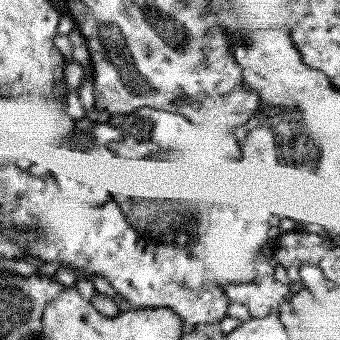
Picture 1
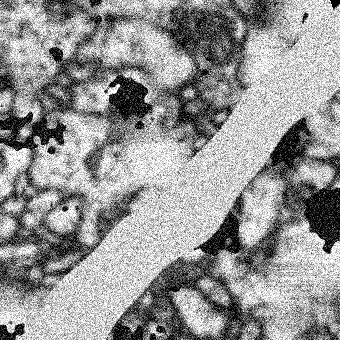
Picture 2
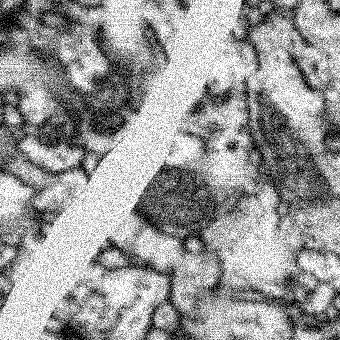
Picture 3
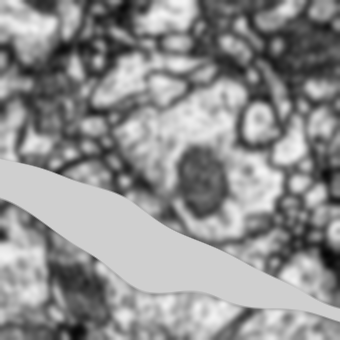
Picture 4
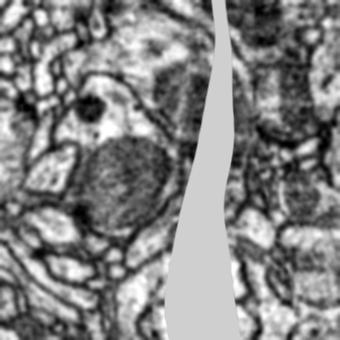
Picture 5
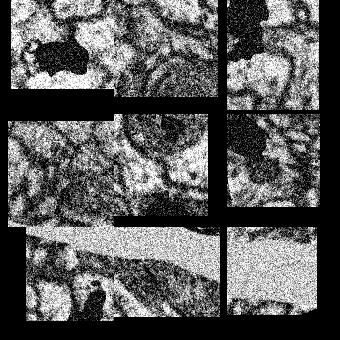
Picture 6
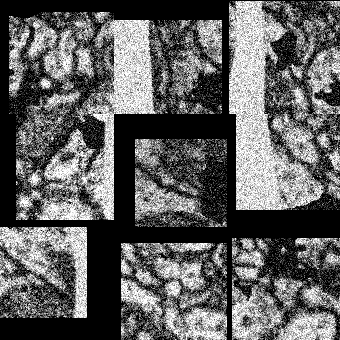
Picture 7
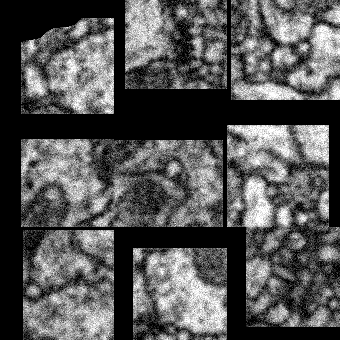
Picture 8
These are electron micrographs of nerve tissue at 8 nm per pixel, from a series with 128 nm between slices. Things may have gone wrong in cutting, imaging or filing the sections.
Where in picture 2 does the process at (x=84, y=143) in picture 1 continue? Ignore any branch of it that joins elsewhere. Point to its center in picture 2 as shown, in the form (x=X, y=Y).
(x=63, y=219)

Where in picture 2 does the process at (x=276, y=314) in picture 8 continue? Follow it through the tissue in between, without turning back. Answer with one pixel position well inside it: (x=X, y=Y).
(x=36, y=208)

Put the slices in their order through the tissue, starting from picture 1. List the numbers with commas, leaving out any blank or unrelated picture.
1, 3, 6, 7, 5, 8, 4, 2

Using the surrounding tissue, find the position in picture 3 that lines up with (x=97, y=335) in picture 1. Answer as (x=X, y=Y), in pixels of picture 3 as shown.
(x=104, y=298)

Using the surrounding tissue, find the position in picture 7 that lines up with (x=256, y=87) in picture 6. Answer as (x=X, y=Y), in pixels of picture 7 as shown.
(x=310, y=316)

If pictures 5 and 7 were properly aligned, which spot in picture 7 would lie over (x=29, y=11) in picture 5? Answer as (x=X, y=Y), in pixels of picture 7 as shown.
(x=30, y=75)

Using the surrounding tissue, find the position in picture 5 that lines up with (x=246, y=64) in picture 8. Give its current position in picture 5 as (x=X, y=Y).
(x=267, y=240)

